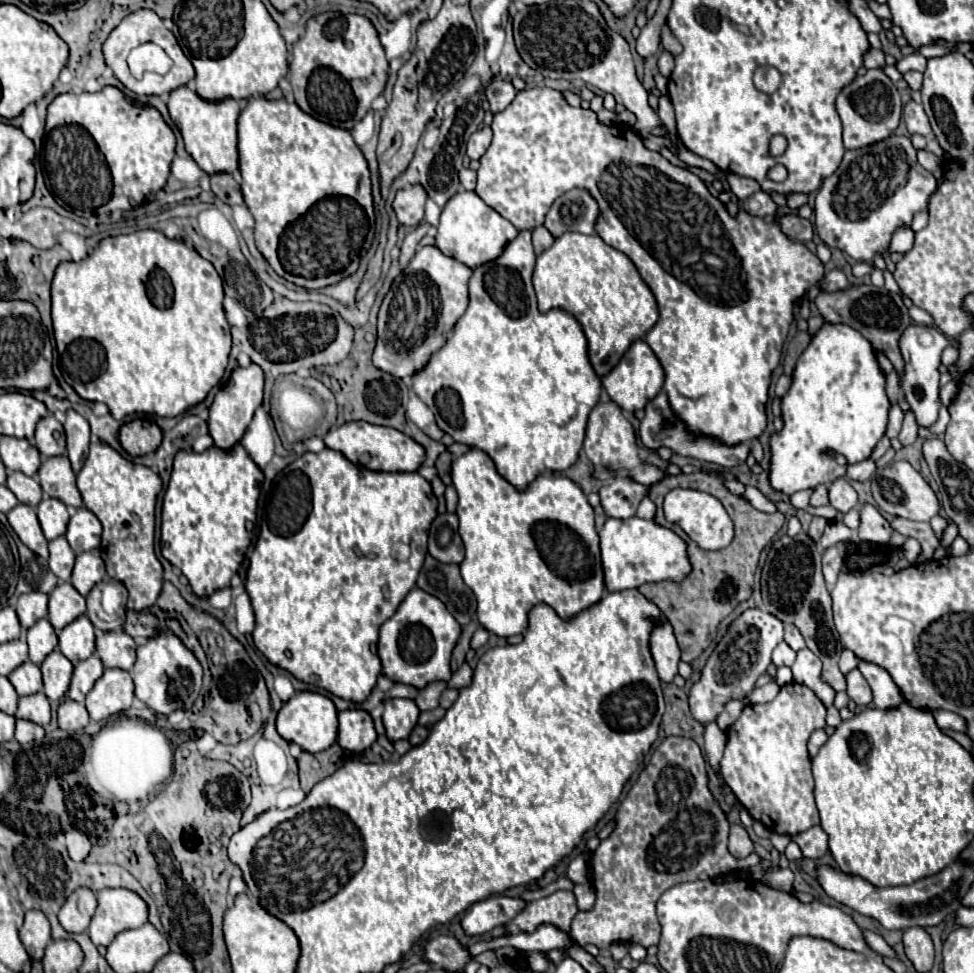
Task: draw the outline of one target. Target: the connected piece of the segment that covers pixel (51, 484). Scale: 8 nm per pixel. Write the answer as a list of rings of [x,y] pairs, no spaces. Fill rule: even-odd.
[[[65,455],[43,459],[37,471],[39,485],[51,497],[63,501],[67,507],[81,507],[81,493],[75,485],[75,473]]]

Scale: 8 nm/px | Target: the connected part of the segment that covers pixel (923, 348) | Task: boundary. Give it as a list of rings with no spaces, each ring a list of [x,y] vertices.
[[[909,325],[901,337],[901,353],[905,359],[905,377],[903,377],[903,393],[907,403],[911,405],[915,417],[917,417],[917,425],[919,427],[931,427],[937,421],[939,409],[941,409],[941,401],[939,401],[939,371],[937,367],[941,365],[941,351],[949,345],[947,337],[943,333],[939,333],[935,327],[923,327],[923,325]]]

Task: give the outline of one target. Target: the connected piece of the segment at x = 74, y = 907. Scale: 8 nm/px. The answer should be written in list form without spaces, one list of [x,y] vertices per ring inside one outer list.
[[[75,889],[59,911],[59,923],[67,933],[85,933],[95,913],[97,901],[91,889]]]

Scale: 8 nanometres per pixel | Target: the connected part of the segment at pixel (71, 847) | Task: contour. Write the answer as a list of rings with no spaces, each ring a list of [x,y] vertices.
[[[71,829],[67,833],[67,851],[69,851],[69,857],[73,861],[85,861],[85,857],[91,851],[91,843],[89,843],[89,839],[81,831]]]

